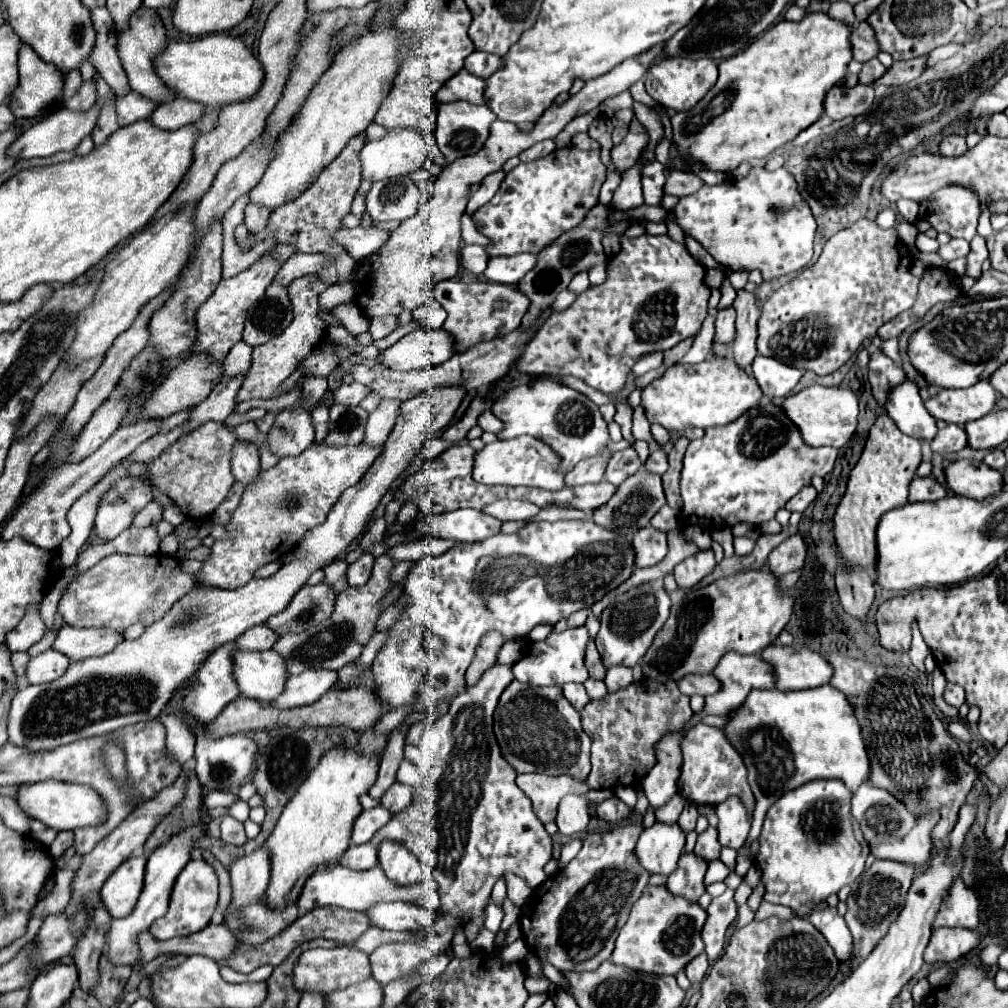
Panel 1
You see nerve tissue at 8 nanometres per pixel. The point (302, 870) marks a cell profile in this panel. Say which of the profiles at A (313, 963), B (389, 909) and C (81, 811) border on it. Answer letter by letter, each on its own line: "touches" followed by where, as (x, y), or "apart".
A: apart
B: apart
C: apart

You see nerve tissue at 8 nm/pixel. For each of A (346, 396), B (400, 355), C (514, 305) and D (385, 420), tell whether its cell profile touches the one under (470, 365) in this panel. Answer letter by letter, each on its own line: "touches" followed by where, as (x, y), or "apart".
A: touches (364, 385)
B: touches (414, 370)
C: touches (487, 340)
D: touches (392, 398)

